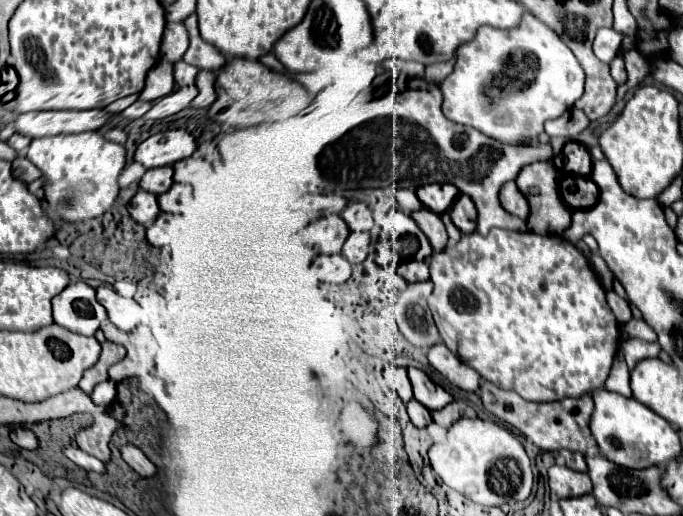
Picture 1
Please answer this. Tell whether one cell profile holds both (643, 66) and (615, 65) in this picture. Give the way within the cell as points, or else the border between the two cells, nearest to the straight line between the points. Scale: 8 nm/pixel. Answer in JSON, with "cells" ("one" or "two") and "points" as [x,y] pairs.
{"cells":"two","points":[[617,87],[627,84],[628,81],[628,73],[626,72],[625,64],[622,58],[623,52]]}

